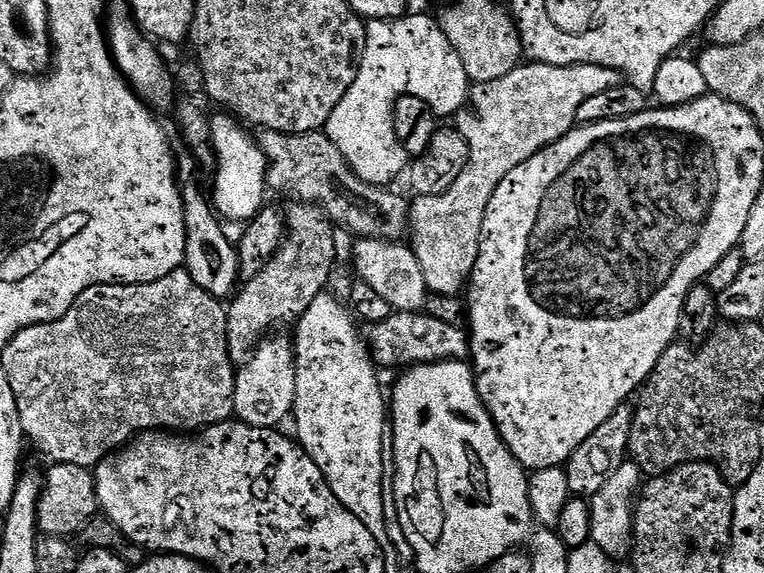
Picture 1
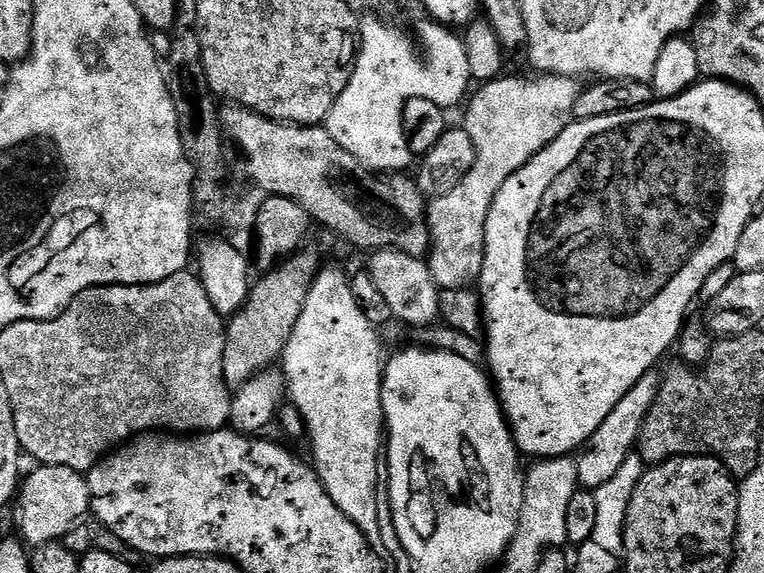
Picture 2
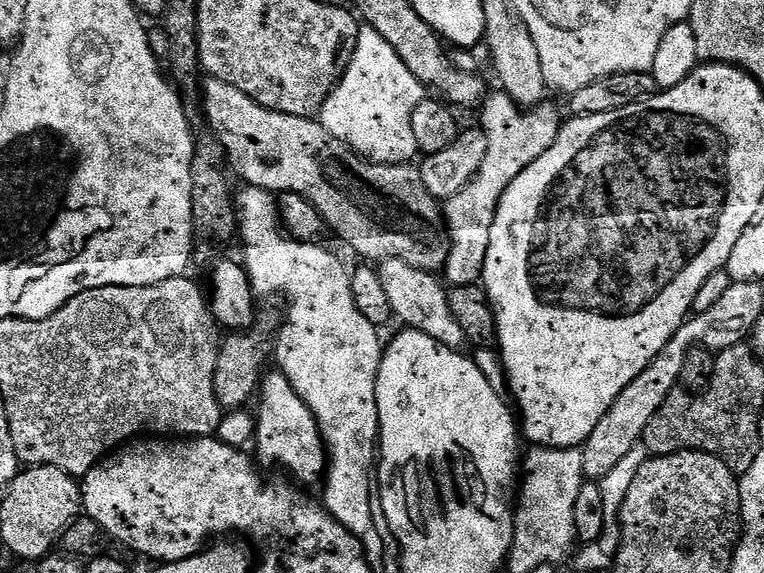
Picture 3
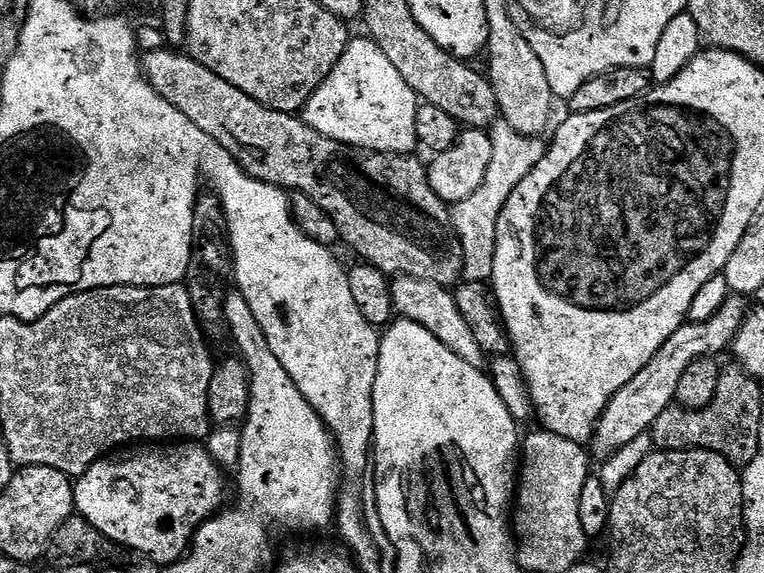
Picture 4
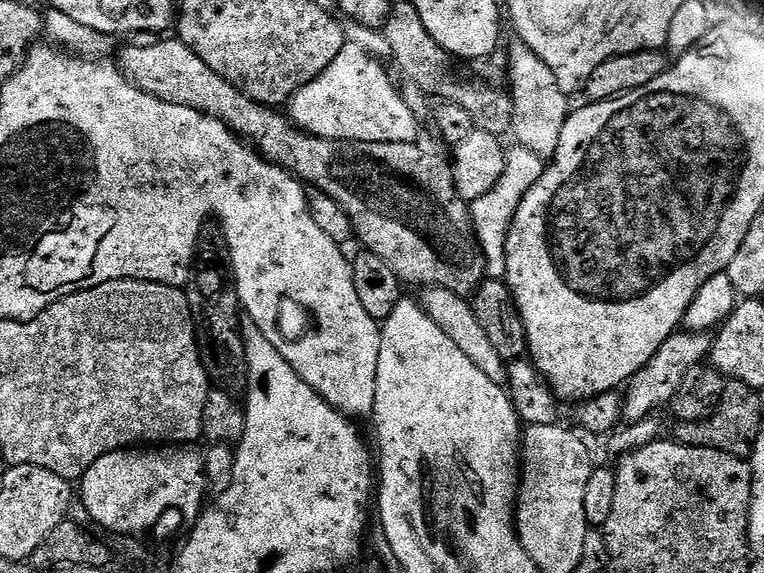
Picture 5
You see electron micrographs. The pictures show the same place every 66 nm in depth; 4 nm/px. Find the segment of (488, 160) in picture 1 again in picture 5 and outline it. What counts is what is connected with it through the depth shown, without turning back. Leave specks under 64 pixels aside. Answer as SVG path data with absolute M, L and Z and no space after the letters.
M519 146L507 149L504 157L504 173L498 182L494 182L494 190L490 194L482 194L482 198L471 201L470 217L472 231L476 234L478 250L484 256L484 271L489 280L504 280L506 277L506 238L512 225L514 214L522 202L522 198L538 182L544 172L545 161L540 156Z

